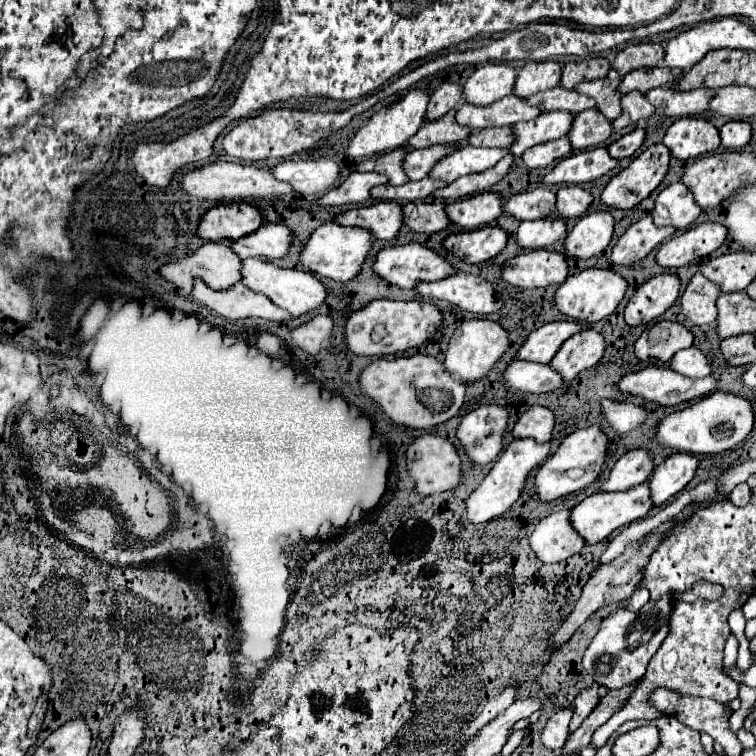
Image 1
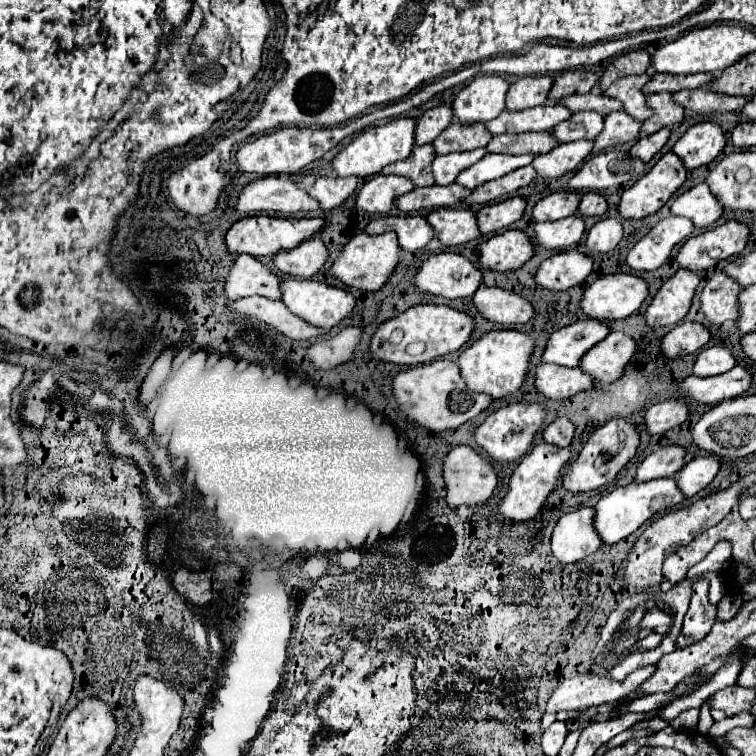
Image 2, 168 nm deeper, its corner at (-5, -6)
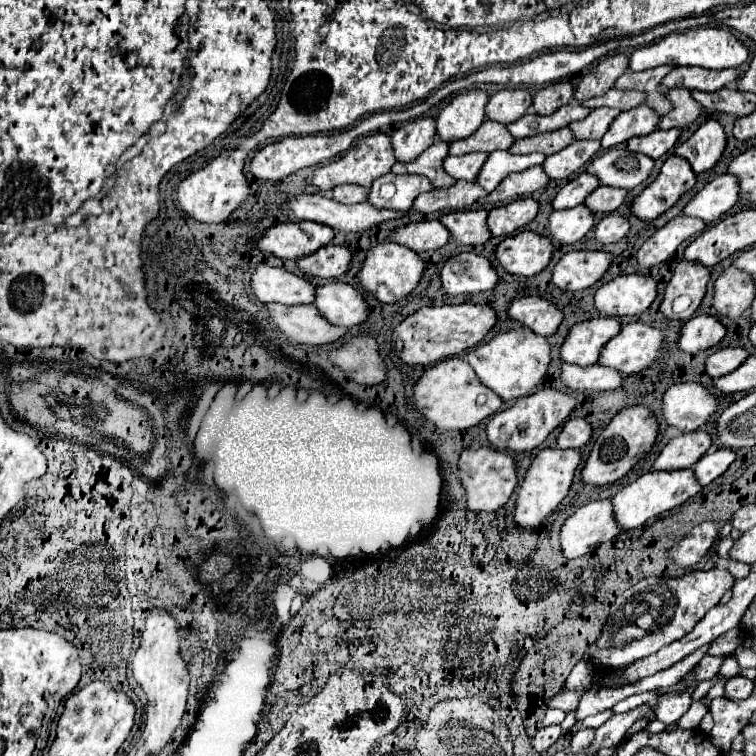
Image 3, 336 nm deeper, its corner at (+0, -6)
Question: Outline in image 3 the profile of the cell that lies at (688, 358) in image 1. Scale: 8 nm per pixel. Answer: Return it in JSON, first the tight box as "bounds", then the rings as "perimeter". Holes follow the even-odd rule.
{"bounds":[706,347,750,377],"perimeter":[[[742,347],[720,349],[720,351],[716,351],[714,355],[708,357],[708,361],[706,361],[706,373],[710,377],[722,377],[726,373],[732,373],[734,369],[738,369],[746,361],[748,355],[750,353],[746,349],[742,349]]]}

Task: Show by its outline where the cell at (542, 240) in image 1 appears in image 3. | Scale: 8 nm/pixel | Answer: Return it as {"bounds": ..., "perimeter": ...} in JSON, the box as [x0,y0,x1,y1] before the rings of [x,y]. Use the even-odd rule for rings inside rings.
{"bounds":[550,205,596,245],"perimeter":[[[578,205],[566,211],[554,211],[550,215],[552,237],[562,245],[580,241],[594,225],[596,225],[594,213],[586,205]]]}

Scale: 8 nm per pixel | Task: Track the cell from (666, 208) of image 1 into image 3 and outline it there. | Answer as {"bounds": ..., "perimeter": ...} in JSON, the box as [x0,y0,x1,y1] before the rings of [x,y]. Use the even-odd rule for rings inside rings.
{"bounds":[684,173,738,223],"perimeter":[[[724,173],[714,181],[706,183],[704,189],[696,193],[696,197],[686,205],[684,215],[714,223],[724,213],[728,213],[738,203],[738,199],[738,177]]]}

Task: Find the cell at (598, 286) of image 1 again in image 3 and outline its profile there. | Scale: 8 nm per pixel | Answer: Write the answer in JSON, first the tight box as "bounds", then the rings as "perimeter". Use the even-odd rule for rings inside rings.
{"bounds":[596,275,658,317],"perimeter":[[[622,275],[596,291],[596,309],[610,317],[632,317],[644,313],[656,299],[658,287],[646,275]]]}

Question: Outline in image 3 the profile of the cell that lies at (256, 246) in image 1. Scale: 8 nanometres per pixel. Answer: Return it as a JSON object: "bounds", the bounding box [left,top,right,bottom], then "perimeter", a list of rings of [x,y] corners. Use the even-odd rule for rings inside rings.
{"bounds":[296,245,352,279],"perimeter":[[[326,245],[318,249],[316,253],[312,253],[310,257],[298,259],[296,263],[300,271],[304,271],[306,275],[314,275],[322,279],[336,279],[350,269],[350,261],[352,261],[350,249],[340,247],[340,245]]]}

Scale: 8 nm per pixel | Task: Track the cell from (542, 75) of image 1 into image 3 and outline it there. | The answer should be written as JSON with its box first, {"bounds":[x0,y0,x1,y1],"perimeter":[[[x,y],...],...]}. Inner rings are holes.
{"bounds":[486,89,532,123],"perimeter":[[[502,89],[486,105],[486,117],[498,123],[514,123],[532,107],[532,95],[524,89]]]}

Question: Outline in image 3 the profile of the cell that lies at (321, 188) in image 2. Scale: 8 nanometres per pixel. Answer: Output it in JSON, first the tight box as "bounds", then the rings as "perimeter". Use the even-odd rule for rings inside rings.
{"bounds":[332,185,368,205],"perimeter":[[[340,185],[340,187],[334,187],[332,197],[338,203],[348,203],[348,205],[364,203],[364,201],[368,201],[368,189],[358,187],[358,185]]]}

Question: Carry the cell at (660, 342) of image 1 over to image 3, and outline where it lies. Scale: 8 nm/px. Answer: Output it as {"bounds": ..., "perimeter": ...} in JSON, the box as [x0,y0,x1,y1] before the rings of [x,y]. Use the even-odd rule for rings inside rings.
{"bounds":[678,315,726,353],"perimeter":[[[698,315],[682,325],[678,347],[686,353],[698,353],[720,343],[724,335],[726,327],[714,315]]]}

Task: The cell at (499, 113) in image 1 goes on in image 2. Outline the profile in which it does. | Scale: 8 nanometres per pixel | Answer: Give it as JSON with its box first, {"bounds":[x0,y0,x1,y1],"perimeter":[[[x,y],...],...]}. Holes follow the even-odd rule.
{"bounds":[485,103,571,135],"perimeter":[[[545,103],[539,107],[531,107],[527,111],[503,111],[499,117],[485,123],[491,135],[501,133],[525,133],[525,131],[549,131],[557,123],[571,117],[571,111],[561,103]]]}

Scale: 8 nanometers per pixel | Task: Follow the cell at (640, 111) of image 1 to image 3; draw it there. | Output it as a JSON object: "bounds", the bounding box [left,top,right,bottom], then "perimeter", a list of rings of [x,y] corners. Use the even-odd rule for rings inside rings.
{"bounds":[658,89,704,129],"perimeter":[[[668,89],[668,99],[674,103],[674,109],[662,117],[658,125],[660,129],[686,129],[704,111],[704,107],[690,95],[688,89]]]}

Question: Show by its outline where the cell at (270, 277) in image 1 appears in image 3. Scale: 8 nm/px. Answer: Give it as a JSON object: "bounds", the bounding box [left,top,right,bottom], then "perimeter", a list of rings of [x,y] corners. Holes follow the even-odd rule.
{"bounds":[314,283,370,327],"perimeter":[[[328,283],[316,289],[314,305],[332,323],[342,327],[356,327],[370,315],[370,305],[364,295],[350,283]]]}

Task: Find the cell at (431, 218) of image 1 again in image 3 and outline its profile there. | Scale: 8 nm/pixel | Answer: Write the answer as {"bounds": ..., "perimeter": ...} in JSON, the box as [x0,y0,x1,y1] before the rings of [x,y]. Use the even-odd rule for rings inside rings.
{"bounds":[440,209,492,245],"perimeter":[[[478,209],[478,211],[456,211],[444,215],[440,221],[446,225],[454,241],[460,241],[462,245],[484,245],[492,233],[486,223],[488,211]]]}

